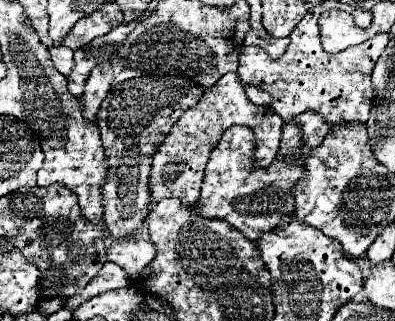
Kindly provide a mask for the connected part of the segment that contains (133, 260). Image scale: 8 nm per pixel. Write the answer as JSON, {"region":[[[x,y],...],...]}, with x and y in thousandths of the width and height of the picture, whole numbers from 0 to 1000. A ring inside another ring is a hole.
{"region":[[[289,748],[273,766],[273,810],[314,835],[334,879],[349,872],[365,829],[390,804],[390,760],[380,748]]]}

